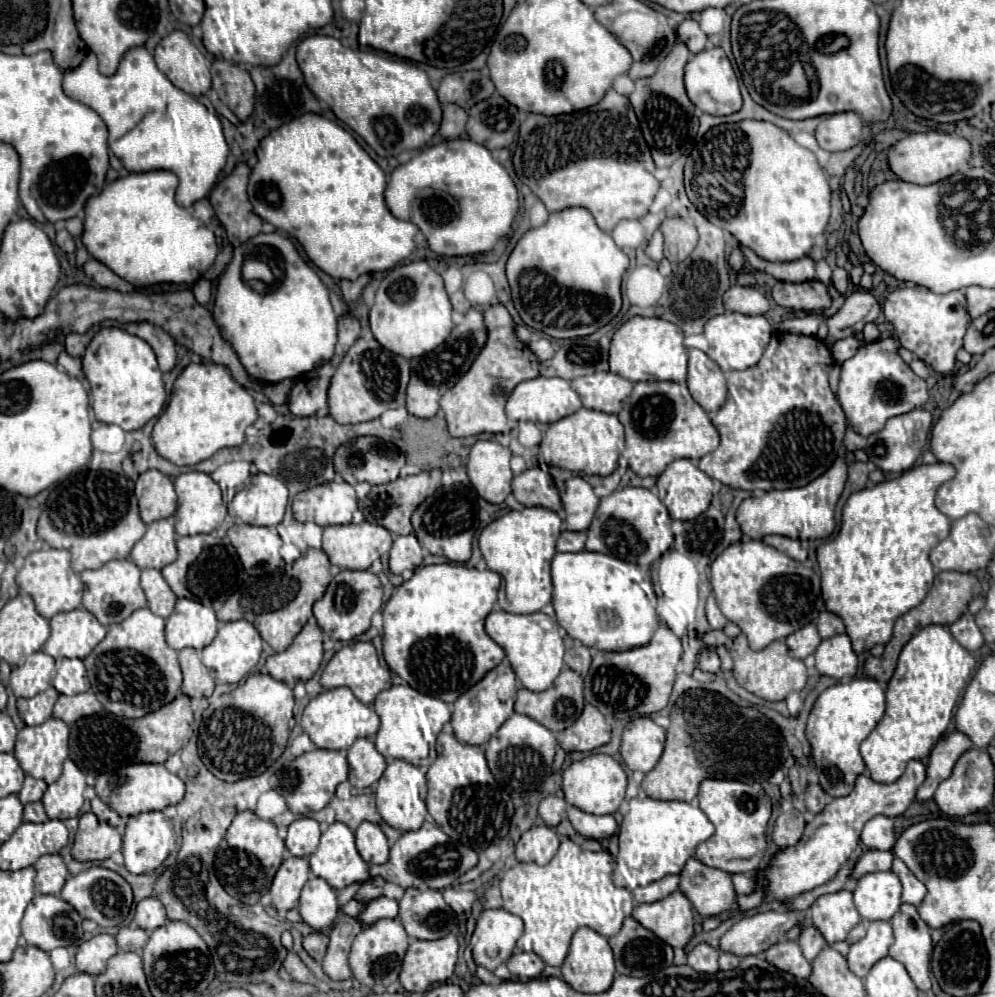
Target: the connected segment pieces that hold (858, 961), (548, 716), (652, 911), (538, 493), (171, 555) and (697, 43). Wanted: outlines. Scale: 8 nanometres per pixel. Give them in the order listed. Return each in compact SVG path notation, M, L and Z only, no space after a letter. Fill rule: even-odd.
M882 920L870 922L866 936L850 946L850 952L846 956L848 968L858 978L864 978L878 960L888 956L888 948L892 946L892 942L894 936L890 922L882 922Z
M566 668L558 674L556 682L552 688L544 690L544 692L532 692L532 690L526 690L526 688L520 688L518 690L518 696L516 696L516 704L514 704L514 710L520 712L520 714L526 714L530 716L532 720L540 722L542 726L546 726L548 730L552 730L554 734L558 734L560 730L572 726L576 722L576 718L582 714L582 708L584 708L584 680L578 672Z
M678 890L672 892L668 898L636 906L632 918L636 918L644 928L652 930L672 948L684 948L694 934L692 904Z
M530 468L514 476L512 494L524 506L544 506L554 512L562 510L562 500L552 476L540 468Z
M174 518L156 520L152 524L146 524L146 527L144 536L134 544L132 554L124 560L134 562L142 570L144 568L162 570L166 564L174 562L178 556Z
M692 18L684 20L684 22L678 26L676 32L678 32L678 40L684 42L692 54L698 54L700 50L706 48L708 36L700 30L700 26L698 26L696 20L692 20Z

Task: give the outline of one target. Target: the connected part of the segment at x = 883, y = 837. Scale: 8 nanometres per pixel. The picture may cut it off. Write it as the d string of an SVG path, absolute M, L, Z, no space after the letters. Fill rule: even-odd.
M876 816L876 818L872 818L864 826L860 840L870 850L890 850L894 846L892 818L888 818L888 816Z

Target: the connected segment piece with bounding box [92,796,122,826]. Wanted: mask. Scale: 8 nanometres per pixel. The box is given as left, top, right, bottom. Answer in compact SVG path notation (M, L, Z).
M98 796L92 800L92 812L100 818L100 820L104 820L104 822L108 822L108 824L112 824L112 826L120 826L120 816L112 810L112 808L108 808Z

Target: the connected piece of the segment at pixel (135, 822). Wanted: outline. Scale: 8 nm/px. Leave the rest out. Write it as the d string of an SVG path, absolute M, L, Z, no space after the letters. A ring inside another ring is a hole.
M142 812L128 818L124 832L124 866L132 874L154 872L174 850L172 822L162 812Z

